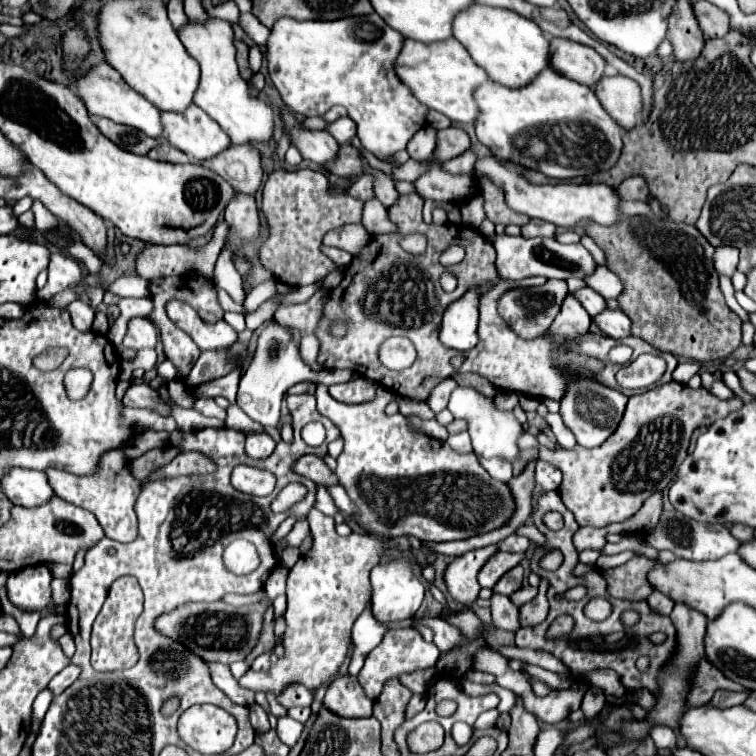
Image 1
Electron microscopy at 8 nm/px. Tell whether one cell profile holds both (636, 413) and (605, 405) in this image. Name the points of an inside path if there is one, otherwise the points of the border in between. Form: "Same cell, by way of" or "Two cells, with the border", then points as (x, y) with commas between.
Two cells, with the border (578, 445), (591, 449), (599, 447), (608, 441), (615, 433), (619, 422), (623, 419), (628, 397)

